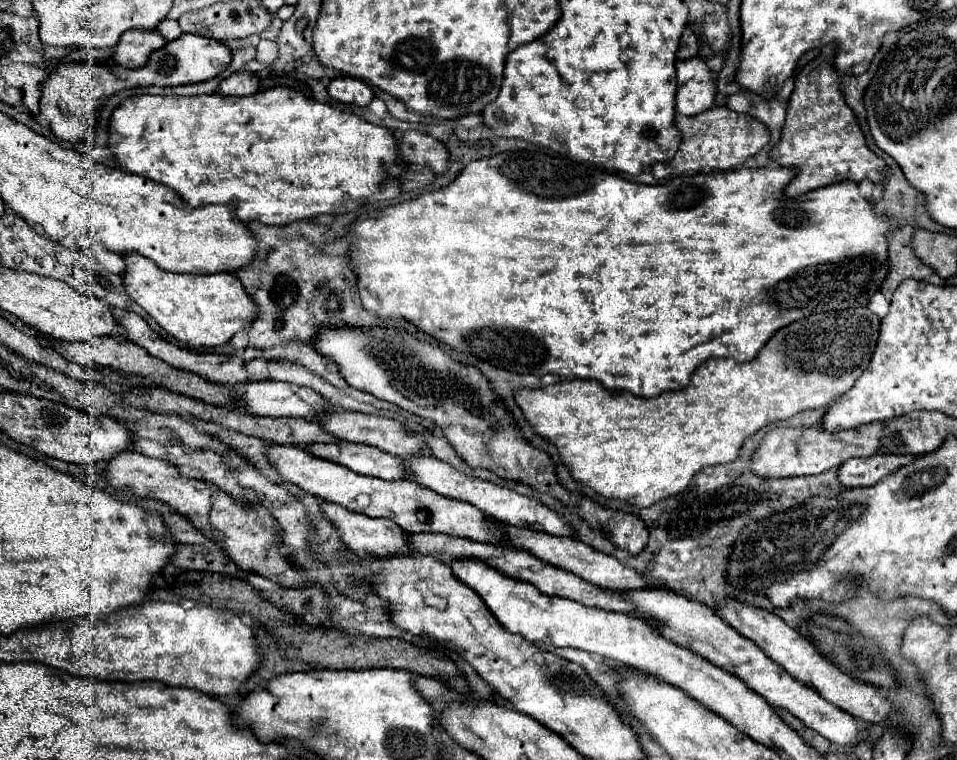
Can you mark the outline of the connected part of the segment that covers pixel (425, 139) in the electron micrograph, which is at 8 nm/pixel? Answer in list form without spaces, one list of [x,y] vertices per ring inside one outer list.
[[[406,131],[400,137],[400,147],[398,147],[400,155],[408,161],[408,163],[418,163],[418,165],[428,165],[434,169],[434,173],[442,175],[448,171],[448,161],[450,161],[450,151],[446,149],[446,145],[428,135],[428,133],[420,133],[420,131]]]

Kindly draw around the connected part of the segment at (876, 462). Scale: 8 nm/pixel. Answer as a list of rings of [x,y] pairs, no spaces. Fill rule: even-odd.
[[[872,455],[848,459],[840,467],[838,477],[844,487],[872,487],[896,469],[910,465],[914,459],[914,455]]]

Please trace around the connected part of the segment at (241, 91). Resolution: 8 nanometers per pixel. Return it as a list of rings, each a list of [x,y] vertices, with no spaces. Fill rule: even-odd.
[[[238,71],[232,77],[228,77],[226,81],[222,81],[222,85],[220,85],[222,95],[244,97],[244,95],[252,95],[256,91],[258,91],[258,77],[252,71]]]

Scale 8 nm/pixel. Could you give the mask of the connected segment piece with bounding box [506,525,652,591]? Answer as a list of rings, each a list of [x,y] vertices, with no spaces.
[[[506,525],[508,529],[508,541],[512,543],[512,547],[516,549],[524,549],[532,555],[536,555],[538,559],[554,565],[554,567],[562,567],[602,589],[610,589],[610,591],[640,591],[640,589],[648,589],[652,585],[648,585],[646,577],[640,575],[636,569],[632,567],[626,567],[622,563],[618,563],[616,557],[612,555],[606,555],[602,551],[596,551],[594,547],[582,543],[580,539],[574,539],[574,537],[554,537],[554,535],[548,535],[548,533],[538,533],[538,531],[530,531],[530,529],[524,529],[524,527],[510,527]]]

